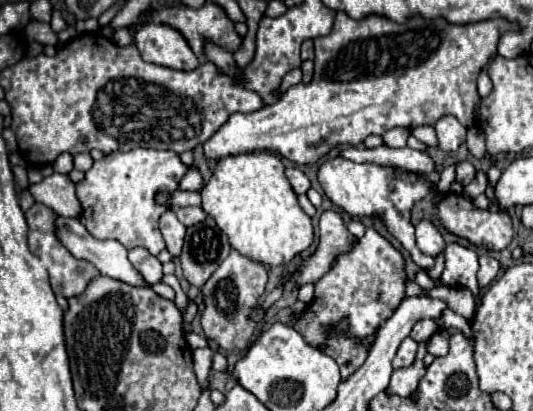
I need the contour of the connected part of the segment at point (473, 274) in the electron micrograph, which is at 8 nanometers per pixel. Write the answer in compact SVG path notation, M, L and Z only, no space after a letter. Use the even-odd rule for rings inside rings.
M450 244L444 250L446 268L440 276L446 286L468 286L476 298L479 293L477 282L478 256L474 250L460 244Z

